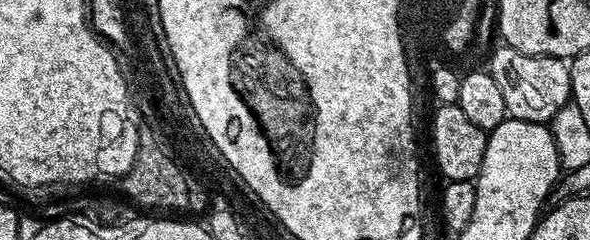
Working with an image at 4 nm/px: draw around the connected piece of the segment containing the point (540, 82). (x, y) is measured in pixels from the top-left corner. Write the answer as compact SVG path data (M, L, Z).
M500 45L493 53L492 60L486 63L486 70L494 77L502 98L506 100L506 109L511 118L548 125L554 113L569 106L572 99L572 72L565 60L527 55L513 47Z

